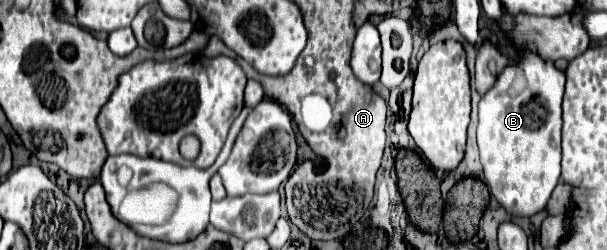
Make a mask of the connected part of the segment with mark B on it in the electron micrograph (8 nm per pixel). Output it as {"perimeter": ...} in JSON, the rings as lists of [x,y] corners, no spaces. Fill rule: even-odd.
{"perimeter":[[[520,49],[520,61],[506,65],[492,91],[478,103],[478,147],[484,177],[492,195],[514,217],[532,217],[542,211],[558,185],[562,95],[564,73],[538,53]],[[516,81],[520,81],[520,87],[512,91]]]}

